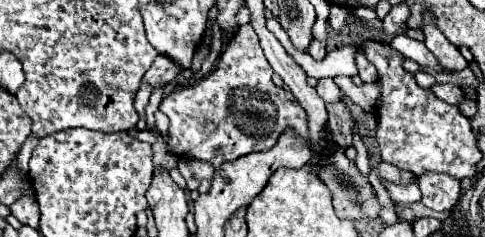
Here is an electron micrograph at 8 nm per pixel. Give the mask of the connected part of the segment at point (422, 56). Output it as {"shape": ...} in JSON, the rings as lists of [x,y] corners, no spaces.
{"shape":[[[396,34],[390,42],[390,46],[394,50],[398,50],[404,58],[410,58],[422,66],[430,66],[430,68],[436,68],[436,70],[442,70],[438,66],[438,60],[434,58],[434,54],[424,46],[424,42],[418,42],[418,40],[412,40],[408,38],[406,34]]]}

